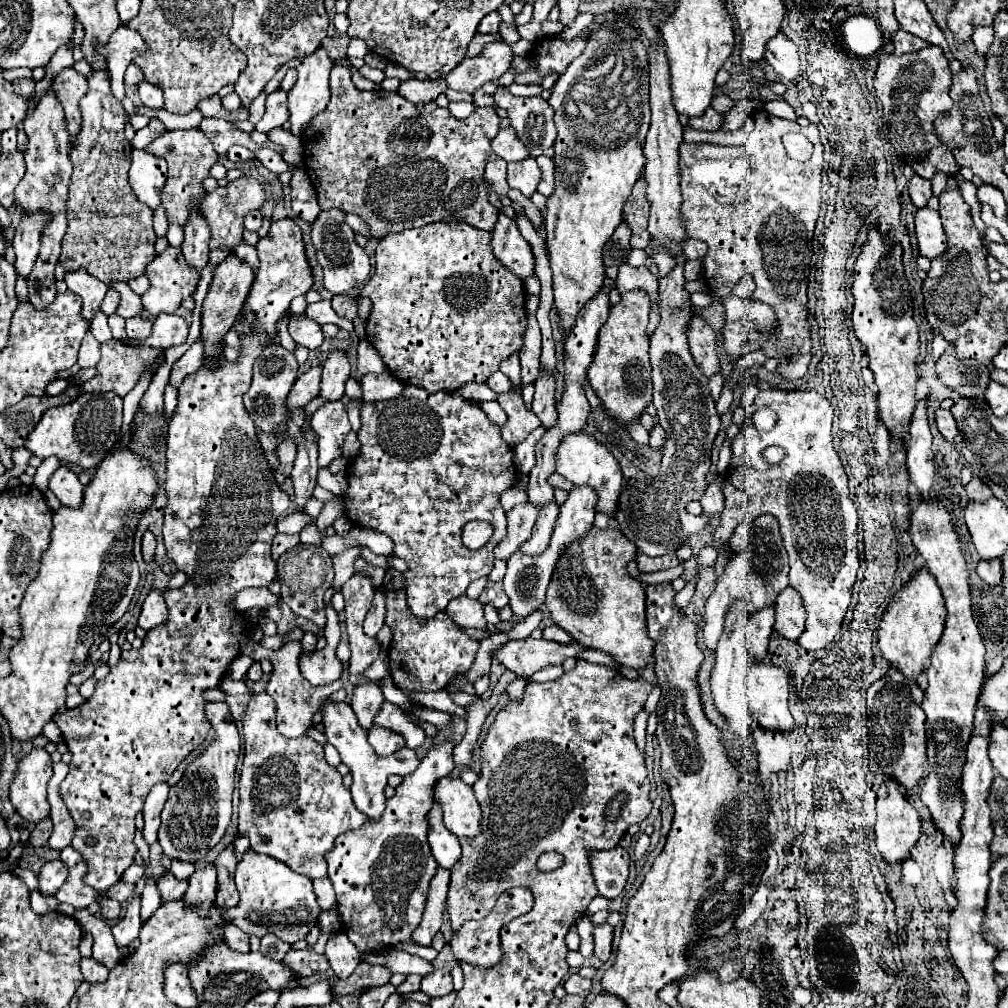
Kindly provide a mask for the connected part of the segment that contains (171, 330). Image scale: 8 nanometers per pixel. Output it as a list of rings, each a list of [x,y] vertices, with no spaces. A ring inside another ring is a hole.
[[[157,315],[153,321],[153,331],[145,340],[127,338],[124,343],[127,345],[148,345],[157,349],[167,349],[171,345],[179,345],[187,339],[189,325],[183,317],[177,315]]]

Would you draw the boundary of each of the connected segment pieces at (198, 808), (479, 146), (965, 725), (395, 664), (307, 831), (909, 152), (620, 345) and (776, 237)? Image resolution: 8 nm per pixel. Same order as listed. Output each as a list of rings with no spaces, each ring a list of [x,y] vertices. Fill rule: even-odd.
[[[207,703],[207,719],[211,721],[217,737],[185,771],[183,779],[171,787],[169,799],[161,813],[159,843],[163,849],[183,851],[183,861],[203,863],[205,855],[223,839],[231,821],[231,795],[235,765],[239,757],[239,733],[231,719],[227,703]]]
[[[335,65],[331,69],[331,101],[325,107],[325,111],[321,111],[317,117],[313,117],[311,127],[305,131],[305,135],[301,135],[301,143],[303,143],[303,155],[305,155],[305,167],[309,167],[309,177],[317,189],[317,199],[319,199],[319,207],[321,211],[329,211],[333,207],[347,211],[347,213],[355,213],[359,215],[367,227],[371,237],[375,239],[383,239],[389,233],[399,233],[405,229],[413,229],[413,227],[421,227],[427,223],[437,223],[437,221],[463,221],[471,227],[483,229],[483,231],[491,231],[495,227],[495,207],[487,201],[487,187],[483,185],[483,173],[485,173],[485,155],[491,151],[491,137],[495,137],[499,131],[499,115],[495,113],[493,107],[477,107],[473,111],[473,115],[465,121],[453,119],[453,115],[449,113],[449,109],[439,107],[435,101],[425,103],[425,105],[415,105],[409,103],[407,99],[403,99],[399,93],[393,91],[385,91],[385,89],[373,89],[373,91],[359,91],[353,87],[351,83],[351,75],[347,67]]]
[[[935,491],[929,495],[929,499],[923,499],[919,493],[913,493],[909,523],[913,545],[919,557],[925,561],[925,569],[941,587],[947,609],[945,629],[933,649],[931,667],[927,669],[929,687],[921,703],[923,711],[927,713],[927,757],[931,763],[931,773],[925,779],[921,801],[929,807],[929,811],[933,811],[933,803],[937,803],[937,799],[953,803],[953,807],[941,809],[941,813],[935,815],[935,825],[943,835],[951,837],[953,847],[957,847],[957,839],[961,839],[957,831],[957,823],[961,819],[961,795],[957,795],[957,787],[953,787],[957,785],[957,775],[953,771],[961,771],[965,765],[965,747],[973,731],[973,713],[981,693],[981,683],[985,679],[985,645],[973,619],[967,561],[961,551],[961,541],[951,521],[951,513],[941,503],[941,495]],[[953,795],[957,795],[957,799],[953,799]]]
[[[387,589],[385,591],[385,611],[387,611],[385,623],[393,629],[393,641],[391,641],[391,649],[389,649],[389,673],[393,677],[393,683],[403,691],[403,695],[409,697],[409,701],[411,701],[413,691],[441,691],[441,689],[445,689],[455,675],[465,673],[473,665],[475,653],[479,649],[479,641],[465,635],[447,617],[447,613],[441,611],[441,615],[435,615],[433,619],[427,619],[425,623],[421,623],[417,617],[411,615],[407,601],[405,601],[405,593],[399,589]]]
[[[267,693],[253,695],[247,705],[245,717],[243,717],[243,741],[245,741],[245,755],[243,755],[243,767],[239,775],[239,835],[249,837],[251,849],[255,853],[269,855],[287,867],[291,867],[295,873],[301,873],[309,879],[325,877],[327,875],[327,863],[325,863],[325,851],[329,851],[335,843],[335,839],[345,833],[359,829],[367,819],[365,813],[361,813],[351,795],[349,789],[341,783],[341,773],[327,765],[323,757],[323,747],[313,741],[311,737],[301,739],[287,739],[279,735],[276,725],[276,704]]]
[[[925,47],[913,55],[881,55],[877,73],[875,73],[875,91],[883,103],[885,113],[889,115],[889,149],[907,163],[919,177],[931,179],[935,173],[957,175],[957,161],[953,151],[941,143],[935,135],[935,119],[939,109],[949,111],[953,99],[949,97],[952,84],[952,73],[949,60],[939,47]],[[907,139],[915,139],[913,145],[907,145]]]
[[[643,291],[625,293],[623,301],[609,311],[607,323],[599,331],[599,341],[587,379],[601,399],[605,413],[619,425],[637,421],[651,403],[651,363],[649,363],[649,337],[645,333],[649,321],[649,297]]]
[[[757,111],[753,115],[755,129],[749,133],[749,141],[745,145],[737,147],[723,147],[723,145],[711,145],[711,143],[683,143],[681,145],[681,221],[685,227],[685,233],[691,239],[701,239],[707,243],[707,255],[703,259],[703,271],[705,271],[705,283],[709,283],[709,289],[717,293],[717,297],[727,299],[729,303],[747,303],[732,294],[731,289],[739,283],[739,279],[747,273],[755,279],[755,293],[753,297],[771,305],[777,323],[781,329],[781,339],[777,339],[775,345],[769,345],[751,325],[737,323],[735,319],[725,319],[725,327],[721,327],[719,333],[719,347],[729,357],[729,361],[737,361],[739,357],[751,353],[751,351],[763,351],[767,357],[779,359],[779,375],[785,379],[803,379],[807,375],[807,367],[811,363],[811,329],[809,329],[809,315],[807,315],[807,283],[809,283],[809,263],[811,263],[811,237],[813,229],[819,217],[819,205],[821,205],[821,167],[823,167],[823,145],[819,139],[819,129],[815,125],[807,127],[807,137],[813,143],[813,155],[807,161],[793,161],[783,143],[781,137],[789,131],[803,131],[797,123],[779,119],[769,115],[767,111]]]

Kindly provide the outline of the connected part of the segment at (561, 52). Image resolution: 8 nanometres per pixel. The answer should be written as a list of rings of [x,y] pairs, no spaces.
[[[581,31],[573,41],[563,41],[561,35],[543,37],[533,45],[529,55],[513,57],[515,61],[511,61],[511,69],[515,69],[515,73],[523,73],[527,67],[535,67],[541,77],[547,77],[549,73],[561,75],[567,65],[585,51],[587,39],[589,31]]]

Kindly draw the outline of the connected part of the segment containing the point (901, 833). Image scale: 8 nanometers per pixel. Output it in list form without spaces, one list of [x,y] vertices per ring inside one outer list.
[[[887,779],[879,787],[879,791],[877,791],[877,823],[875,823],[875,845],[877,845],[883,861],[887,865],[903,863],[905,859],[909,859],[911,849],[919,841],[919,837],[921,837],[921,819],[919,819],[919,813],[901,795],[899,785],[893,783],[891,779]]]

